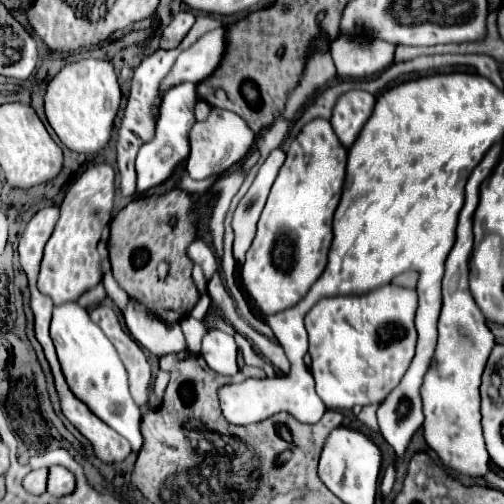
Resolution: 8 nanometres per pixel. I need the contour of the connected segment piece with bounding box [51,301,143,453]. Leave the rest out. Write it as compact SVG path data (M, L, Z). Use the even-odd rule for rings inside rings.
M65 303L53 309L51 319L51 339L57 349L57 357L65 375L65 381L75 393L77 399L87 403L87 407L111 429L123 435L135 453L141 451L143 435L141 435L141 409L135 405L129 387L127 387L127 371L107 339L107 335L91 321L85 307L73 303Z

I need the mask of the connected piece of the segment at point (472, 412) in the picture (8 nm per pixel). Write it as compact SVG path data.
M499 139L489 151L483 161L471 171L467 185L465 185L465 203L459 211L457 221L457 241L447 257L445 263L445 277L443 277L443 309L439 317L439 337L433 361L425 373L421 385L421 403L423 403L423 437L425 443L439 455L439 461L453 469L459 475L467 477L485 477L489 469L489 455L483 441L481 431L481 413L479 413L479 385L485 363L489 359L491 349L495 347L495 337L487 327L487 321L481 309L475 305L475 299L469 291L469 255L473 249L473 233L471 221L473 211L479 203L479 185L491 175L497 159L503 151L503 139Z

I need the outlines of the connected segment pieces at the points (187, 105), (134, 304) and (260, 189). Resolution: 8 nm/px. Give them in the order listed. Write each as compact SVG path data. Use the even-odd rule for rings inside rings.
M181 83L177 87L173 87L163 103L161 103L161 117L157 121L157 131L155 137L141 145L139 155L137 155L137 193L145 193L161 183L165 183L173 171L189 157L189 131L195 123L195 115L193 115L193 107L197 103L197 93L195 93L195 83Z
M129 299L123 317L125 325L129 327L129 333L151 355L163 357L187 349L187 341L181 331L180 323L176 322L169 326L165 321L159 321L159 317L155 317L155 313L147 313L147 309L139 305L139 301Z
M283 149L271 151L269 157L259 167L259 173L257 173L255 181L251 183L249 191L245 193L245 197L239 201L237 209L233 211L233 221L231 221L233 233L235 233L233 257L238 265L242 265L245 261L246 253L255 237L255 227L257 227L261 209L267 201L269 189L271 189L283 161L285 161Z

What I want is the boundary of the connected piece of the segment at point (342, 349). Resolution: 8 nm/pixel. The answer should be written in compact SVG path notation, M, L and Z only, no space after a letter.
M383 285L365 295L349 297L327 297L315 303L305 315L305 329L309 333L309 355L311 373L317 383L317 395L327 405L327 409L353 409L355 405L381 403L391 389L395 389L405 375L413 355L417 331L413 325L417 311L415 289L403 289L397 285Z

